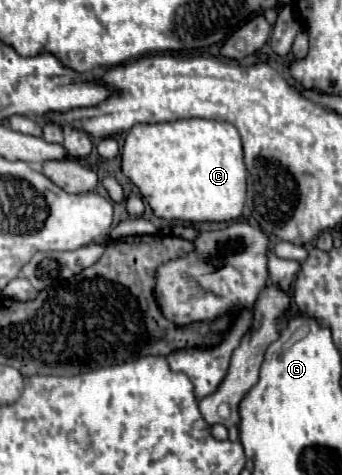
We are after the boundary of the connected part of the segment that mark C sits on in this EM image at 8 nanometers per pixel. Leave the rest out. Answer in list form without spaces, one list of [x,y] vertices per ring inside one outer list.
[[[180,119],[158,125],[134,125],[122,147],[122,173],[138,187],[156,217],[180,223],[220,223],[242,215],[246,199],[246,167],[234,125],[212,119]]]

